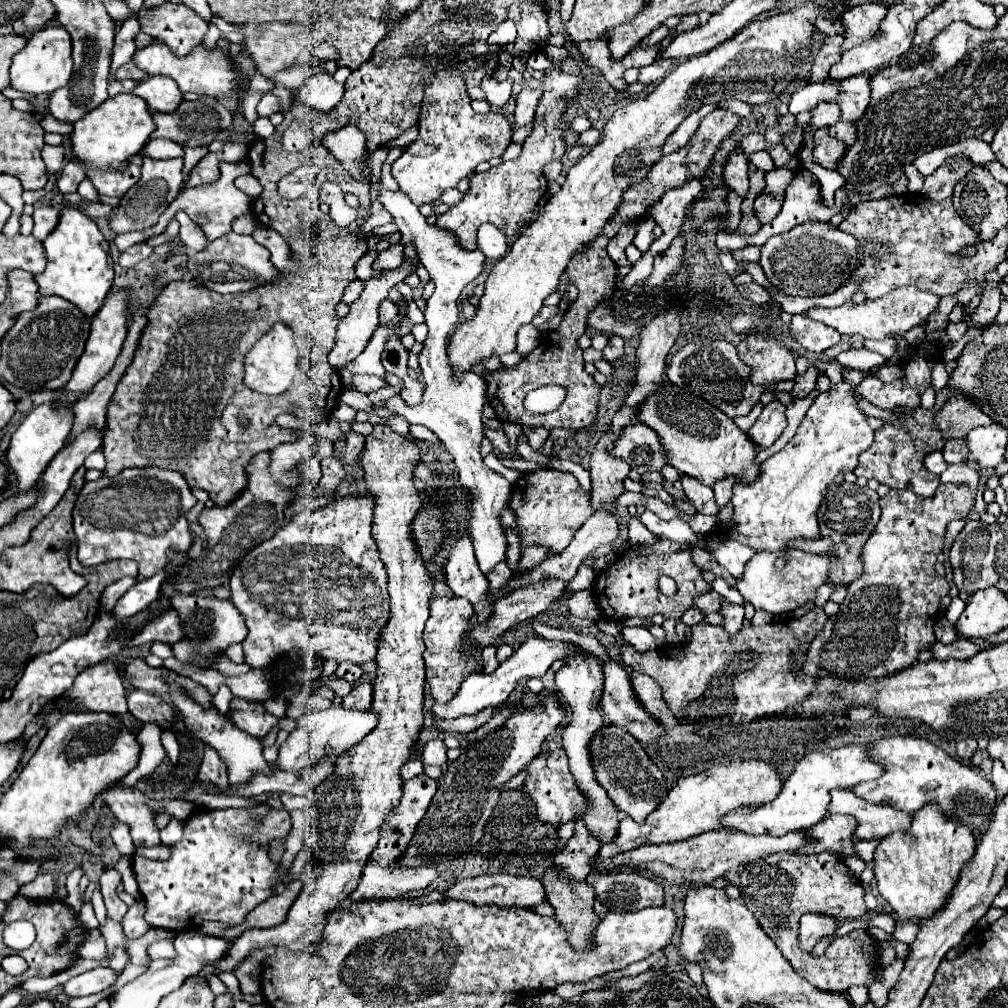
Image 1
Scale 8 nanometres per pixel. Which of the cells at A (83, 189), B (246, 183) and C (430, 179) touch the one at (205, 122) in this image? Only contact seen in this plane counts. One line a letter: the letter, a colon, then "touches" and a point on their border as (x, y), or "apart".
A: apart
B: apart
C: apart

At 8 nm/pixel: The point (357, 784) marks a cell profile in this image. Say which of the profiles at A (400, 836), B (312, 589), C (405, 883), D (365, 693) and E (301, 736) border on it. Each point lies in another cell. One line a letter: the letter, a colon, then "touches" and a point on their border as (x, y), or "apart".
A: touches (385, 818)
B: touches (385, 569)
C: touches (358, 878)
D: touches (372, 695)
E: touches (364, 737)

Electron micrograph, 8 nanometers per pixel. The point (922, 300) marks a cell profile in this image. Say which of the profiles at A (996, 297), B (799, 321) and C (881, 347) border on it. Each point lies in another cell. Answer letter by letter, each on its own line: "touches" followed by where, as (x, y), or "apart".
A: apart
B: touches (823, 323)
C: touches (878, 339)

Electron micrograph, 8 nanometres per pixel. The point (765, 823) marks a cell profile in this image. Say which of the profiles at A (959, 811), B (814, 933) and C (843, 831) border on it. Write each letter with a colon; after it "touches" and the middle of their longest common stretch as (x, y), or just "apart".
A: touches (870, 780)
B: apart
C: touches (818, 821)

